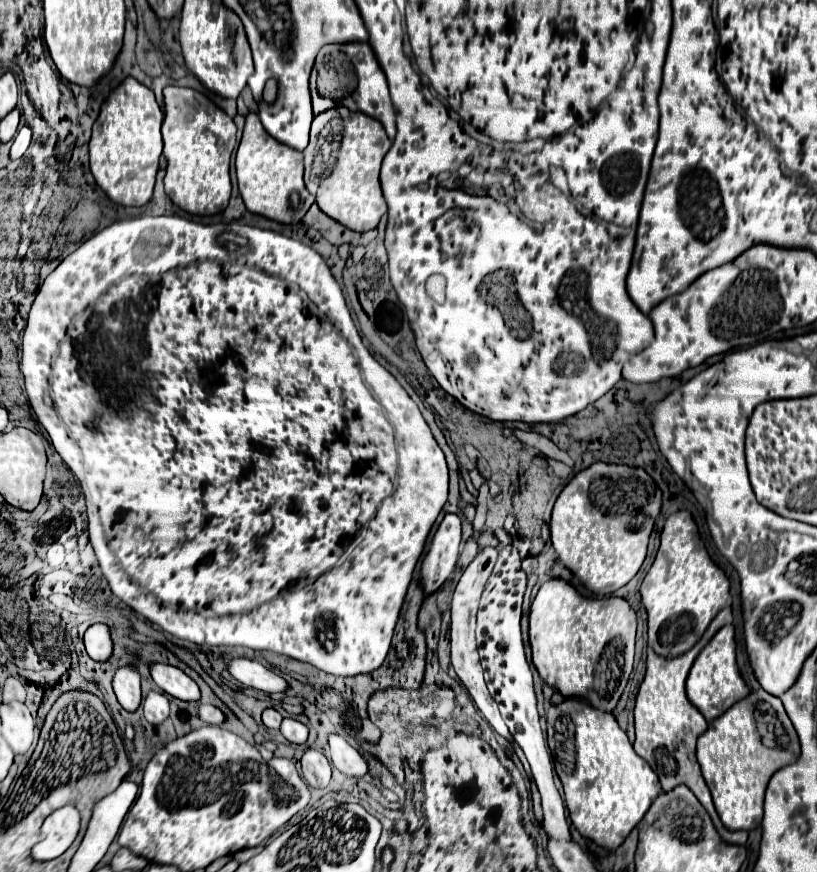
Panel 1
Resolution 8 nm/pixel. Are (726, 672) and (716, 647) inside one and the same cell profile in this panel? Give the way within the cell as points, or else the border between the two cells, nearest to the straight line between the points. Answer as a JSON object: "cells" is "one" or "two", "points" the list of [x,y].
{"cells":"one","points":[[730,661]]}

